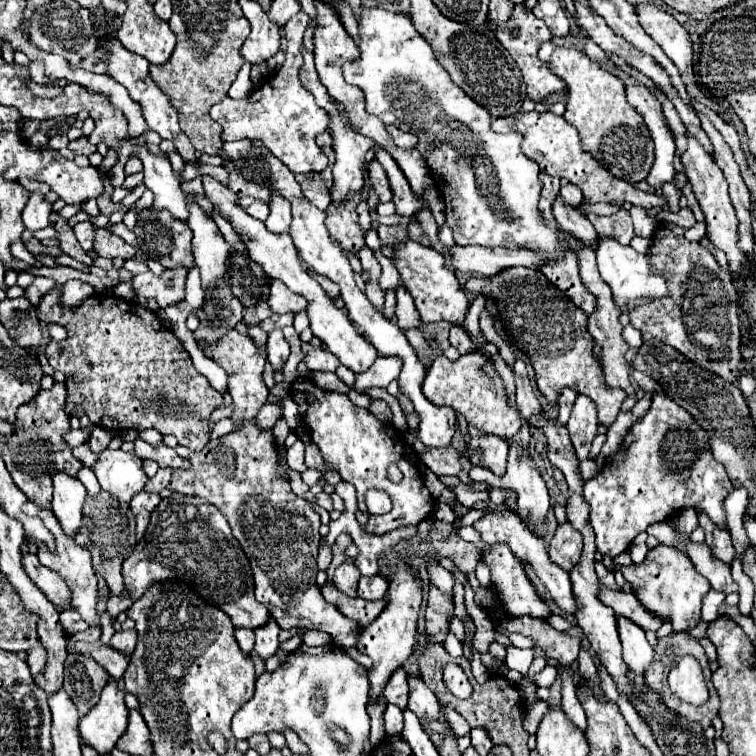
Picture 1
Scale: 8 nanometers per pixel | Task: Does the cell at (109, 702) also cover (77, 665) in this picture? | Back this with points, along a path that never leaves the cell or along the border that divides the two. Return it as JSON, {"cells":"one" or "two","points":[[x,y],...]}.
{"cells":"two","points":[[80,717],[86,716],[89,710],[95,706],[99,701],[103,688],[110,681]]}

